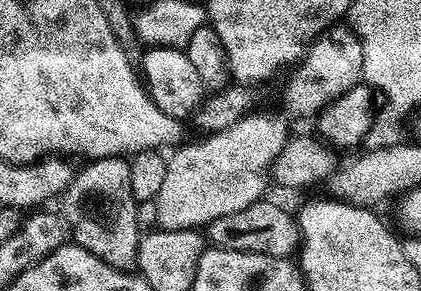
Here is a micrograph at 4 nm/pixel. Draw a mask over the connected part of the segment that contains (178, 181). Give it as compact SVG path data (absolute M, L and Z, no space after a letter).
M253 112L247 114L242 120L238 120L234 124L230 124L230 128L226 128L222 132L217 134L209 134L201 137L201 142L189 141L187 144L173 149L171 153L167 155L166 161L168 167L166 168L166 177L162 179L162 188L158 188L158 196L154 200L157 206L157 214L154 217L154 222L161 230L194 230L197 228L207 227L209 222L218 220L222 216L230 216L230 212L242 212L242 208L246 208L250 204L261 201L265 197L264 194L264 178L266 182L266 173L269 171L272 159L276 158L281 147L290 136L288 131L287 117L279 118L276 114L260 114L261 112Z

